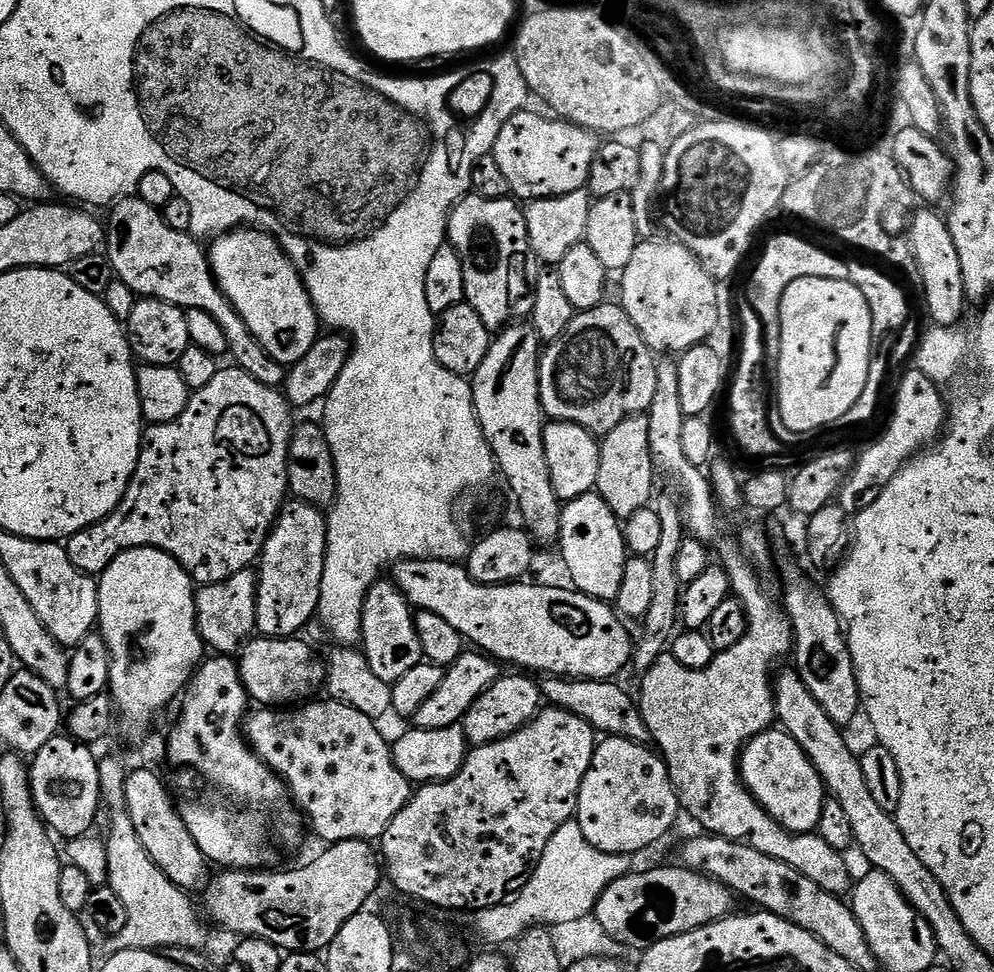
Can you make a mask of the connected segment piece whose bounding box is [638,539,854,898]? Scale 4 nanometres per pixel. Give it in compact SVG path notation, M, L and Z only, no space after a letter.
M735 539L728 540L720 548L719 563L726 570L726 574L730 578L730 586L732 587L732 596L740 601L742 610L746 610L746 634L742 634L742 642L734 642L734 646L730 646L730 650L722 650L717 652L714 659L710 662L710 666L706 666L702 670L690 670L686 666L682 666L682 662L678 662L671 656L665 654L658 658L658 662L654 662L654 666L650 666L648 672L643 673L640 684L640 696L638 692L638 703L640 706L640 713L646 722L646 726L652 735L651 743L654 745L655 751L658 753L664 765L668 767L668 776L672 780L672 785L676 791L676 797L680 803L681 809L685 813L689 812L698 823L701 824L705 833L721 836L727 840L733 840L739 844L750 846L750 850L758 850L758 854L766 854L766 858L778 858L778 862L786 862L786 866L794 866L794 870L798 870L798 874L806 874L806 878L810 878L810 882L818 882L818 886L822 886L822 890L826 890L830 894L844 898L851 893L854 887L854 876L848 873L848 864L844 861L846 858L844 852L836 852L830 846L826 846L826 842L818 834L812 836L795 836L785 825L779 824L778 821L768 813L766 809L752 796L744 786L743 780L740 778L740 754L745 744L748 744L758 734L769 731L773 727L776 720L776 694L774 691L774 673L777 671L776 663L783 658L784 655L791 653L794 648L794 641L792 638L792 624L788 621L788 613L784 611L781 601L776 600L768 593L766 585L760 581L760 576L756 573L757 565L746 555L743 547Z

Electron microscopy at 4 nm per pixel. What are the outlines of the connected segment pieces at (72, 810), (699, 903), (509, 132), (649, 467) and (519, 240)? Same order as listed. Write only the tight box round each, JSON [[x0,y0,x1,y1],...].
[[30,734,102,841],[594,866,737,950],[490,110,597,202],[595,415,658,521],[446,194,542,333]]

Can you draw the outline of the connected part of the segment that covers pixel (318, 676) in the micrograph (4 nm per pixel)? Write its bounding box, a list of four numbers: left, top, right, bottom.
[238,638,329,706]

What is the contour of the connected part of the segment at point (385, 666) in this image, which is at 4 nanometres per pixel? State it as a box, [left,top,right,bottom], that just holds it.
[360,578,425,685]

